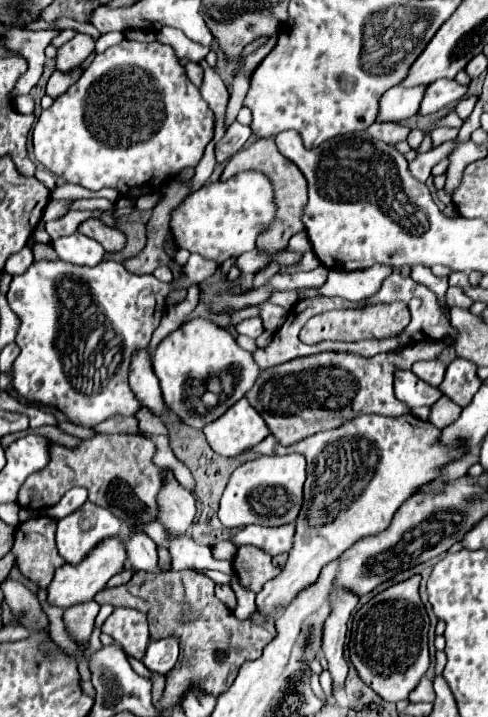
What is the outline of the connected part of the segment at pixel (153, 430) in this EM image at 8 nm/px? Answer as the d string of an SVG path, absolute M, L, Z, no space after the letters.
M142 408L142 412L138 412L138 424L140 424L140 430L142 432L148 432L148 434L164 434L168 436L168 428L164 426L164 422L152 414L148 408Z

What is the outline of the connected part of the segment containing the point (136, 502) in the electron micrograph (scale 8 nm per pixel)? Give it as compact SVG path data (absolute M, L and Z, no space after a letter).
M98 434L84 440L74 450L50 444L50 452L50 464L42 472L28 476L22 494L18 494L18 504L22 508L36 510L40 506L54 506L70 488L80 486L88 490L92 504L114 512L114 516L128 526L144 526L158 518L158 492L166 482L166 468L154 464L156 444L150 438L132 434Z

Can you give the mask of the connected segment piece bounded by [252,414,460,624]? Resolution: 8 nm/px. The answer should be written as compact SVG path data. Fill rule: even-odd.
M414 414L358 416L336 430L318 432L294 446L282 446L268 434L252 450L258 454L300 452L308 460L308 478L304 486L304 504L296 520L294 548L282 572L264 584L256 596L256 618L268 624L296 594L312 584L320 570L340 558L358 540L388 528L398 506L418 490L420 484L438 476L438 472L456 456L458 450L438 444L440 430L416 418Z

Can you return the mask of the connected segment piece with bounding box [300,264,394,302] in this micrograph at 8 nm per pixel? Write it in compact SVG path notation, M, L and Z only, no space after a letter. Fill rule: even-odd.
M374 264L364 270L354 272L342 272L342 270L330 270L328 280L322 288L306 288L300 298L314 298L314 296L342 296L352 302L362 302L370 296L374 296L382 282L394 272L394 266Z

